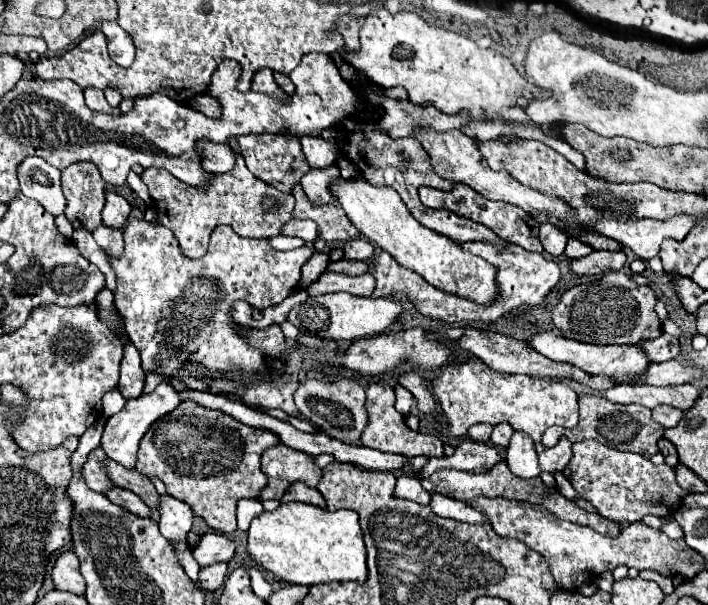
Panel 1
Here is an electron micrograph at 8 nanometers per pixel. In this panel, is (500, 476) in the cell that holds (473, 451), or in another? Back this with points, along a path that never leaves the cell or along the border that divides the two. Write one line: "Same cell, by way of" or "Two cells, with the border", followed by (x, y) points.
Two cells, with the border (420, 479), (429, 478), (437, 470), (442, 469), (466, 470), (476, 473), (488, 472), (497, 462), (502, 460)

